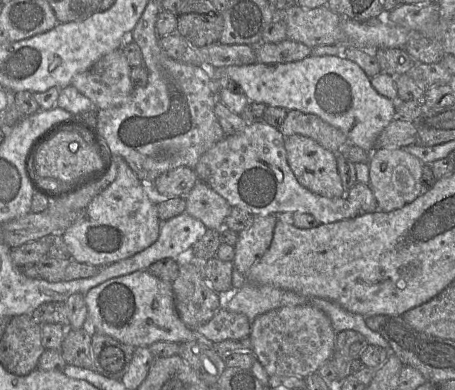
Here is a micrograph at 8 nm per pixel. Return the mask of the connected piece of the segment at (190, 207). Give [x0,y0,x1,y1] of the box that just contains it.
[186,181,230,230]

